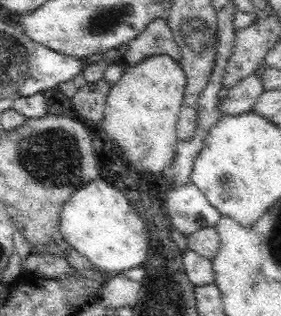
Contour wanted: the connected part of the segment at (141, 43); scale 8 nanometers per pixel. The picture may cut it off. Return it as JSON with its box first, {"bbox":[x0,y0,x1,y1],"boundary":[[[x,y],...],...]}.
{"bbox":[122,20,182,66],"boundary":[[[154,20],[142,33],[127,43],[129,51],[122,58],[123,66],[140,65],[146,58],[168,56],[182,64],[182,53],[176,44],[172,30],[163,20]]]}

